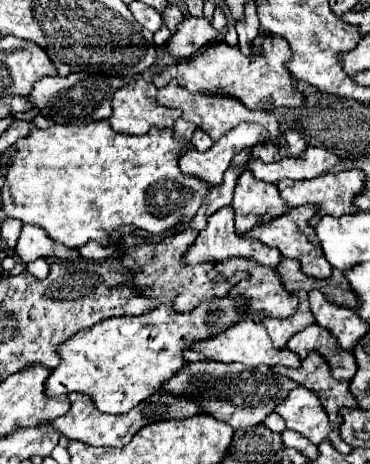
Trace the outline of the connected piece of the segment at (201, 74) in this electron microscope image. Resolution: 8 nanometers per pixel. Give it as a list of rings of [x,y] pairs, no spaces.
[[[257,36],[251,42],[251,56],[245,56],[239,46],[229,46],[225,42],[211,44],[193,60],[187,60],[179,66],[165,68],[159,76],[153,78],[153,84],[165,86],[171,78],[181,82],[191,92],[213,92],[213,94],[229,94],[239,98],[251,110],[273,110],[279,106],[303,106],[305,94],[293,86],[293,74],[287,68],[289,62],[289,44],[285,38],[273,36]]]

